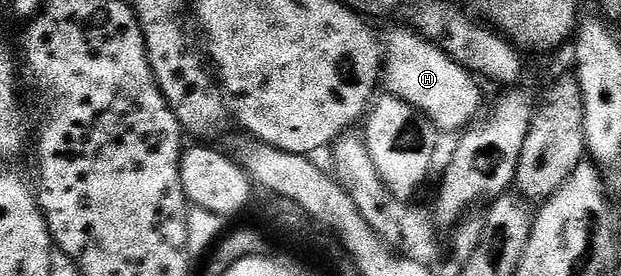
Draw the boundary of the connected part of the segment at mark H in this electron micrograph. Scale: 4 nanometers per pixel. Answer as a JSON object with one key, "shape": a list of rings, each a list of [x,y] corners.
{"shape":[[[412,28],[404,29],[393,30],[389,35],[384,35],[384,89],[390,95],[403,99],[425,113],[437,126],[438,131],[460,131],[468,127],[482,113],[478,79],[457,63],[436,41],[426,38]]]}

